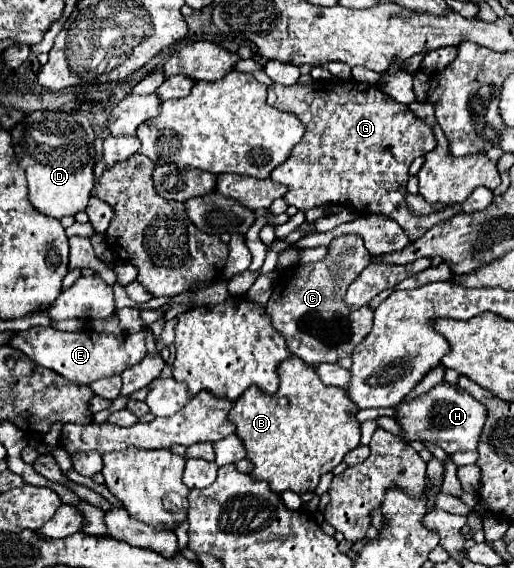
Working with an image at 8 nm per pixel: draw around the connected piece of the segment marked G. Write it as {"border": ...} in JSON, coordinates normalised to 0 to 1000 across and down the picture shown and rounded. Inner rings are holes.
{"border":[[[611,141],[603,148],[568,148],[568,151],[529,148],[521,155],[521,183],[533,187],[537,194],[568,197],[595,222],[588,246],[572,257],[572,268],[564,268],[560,282],[541,296],[533,296],[533,303],[525,306],[533,320],[560,327],[560,342],[553,345],[553,352],[564,363],[576,363],[580,370],[595,373],[626,359],[658,359],[700,380],[747,377],[782,398],[782,405],[798,415],[798,426],[813,423],[844,394],[868,391],[875,380],[887,377],[879,363],[844,373],[837,380],[809,380],[798,373],[790,359],[794,296],[805,285],[805,278],[825,275],[848,261],[848,239],[825,211],[809,208],[794,194],[790,183],[770,180],[767,173],[735,158],[728,148],[704,148],[693,141],[673,141],[673,144]]]}

